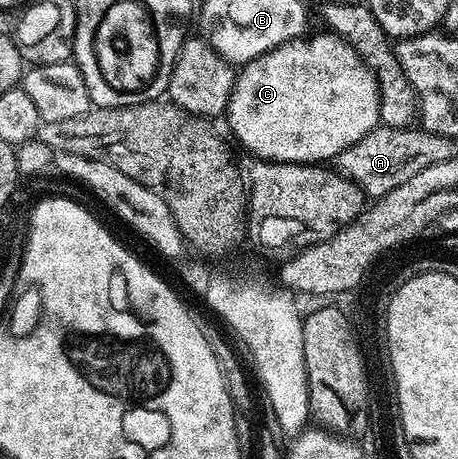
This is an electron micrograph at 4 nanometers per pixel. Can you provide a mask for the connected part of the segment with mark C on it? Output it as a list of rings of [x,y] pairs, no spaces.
[[[329,31],[321,32],[322,33],[316,34],[315,37],[307,36],[305,39],[284,43],[280,47],[276,47],[256,59],[247,61],[245,65],[241,66],[234,83],[234,91],[230,96],[230,108],[226,110],[224,117],[225,120],[230,120],[230,129],[234,132],[235,139],[238,140],[248,152],[255,153],[253,155],[255,158],[264,161],[281,161],[288,165],[326,163],[322,161],[333,162],[340,155],[340,151],[352,147],[352,143],[364,139],[364,135],[368,135],[368,131],[372,131],[379,125],[378,83],[375,81],[374,76],[370,74],[364,62],[358,58],[356,51],[352,51],[352,47],[347,41],[342,40],[341,37],[337,37],[336,34]]]

